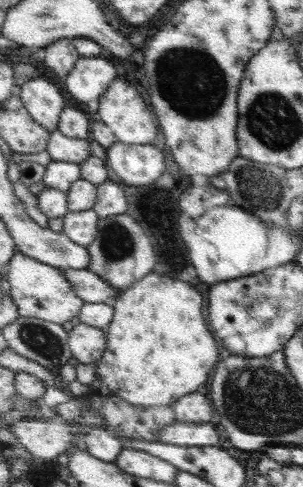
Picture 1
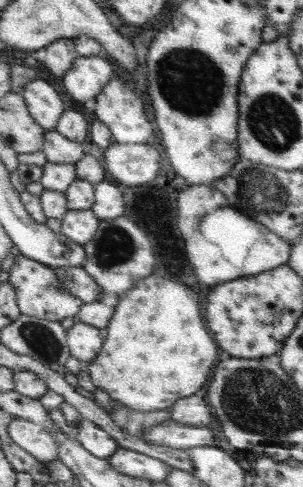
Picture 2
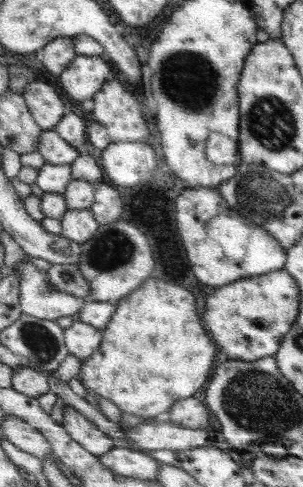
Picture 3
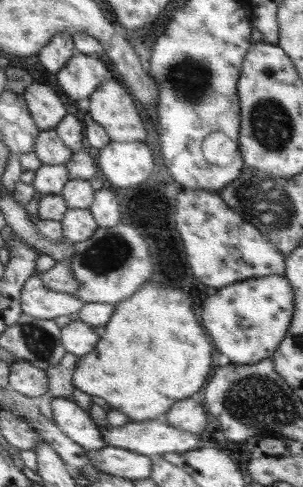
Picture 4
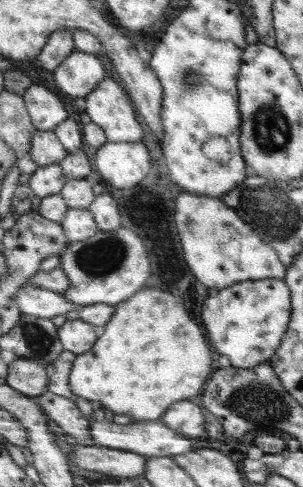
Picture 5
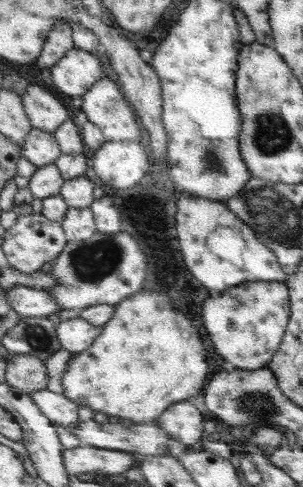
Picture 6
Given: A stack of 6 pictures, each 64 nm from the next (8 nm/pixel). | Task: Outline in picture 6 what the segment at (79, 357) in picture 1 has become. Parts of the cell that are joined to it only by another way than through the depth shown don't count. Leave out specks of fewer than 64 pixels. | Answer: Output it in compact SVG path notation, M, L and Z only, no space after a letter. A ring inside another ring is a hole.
M69 318L65 322L57 324L57 334L61 342L61 350L67 350L71 354L81 354L95 342L95 336L99 336L99 328L89 324L83 318Z

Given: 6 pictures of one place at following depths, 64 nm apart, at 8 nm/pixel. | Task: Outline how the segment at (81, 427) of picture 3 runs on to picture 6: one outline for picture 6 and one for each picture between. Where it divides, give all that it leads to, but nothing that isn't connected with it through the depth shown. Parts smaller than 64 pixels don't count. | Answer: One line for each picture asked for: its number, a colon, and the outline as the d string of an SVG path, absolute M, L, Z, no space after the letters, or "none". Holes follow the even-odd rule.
4: M53 396L53 422L59 426L65 438L73 440L83 450L99 450L103 448L103 438L97 434L97 424L91 422L89 414L75 406L69 398L55 398Z
5: M47 390L45 394L37 396L37 402L43 406L43 410L49 416L49 420L55 422L57 426L61 426L65 434L75 438L79 444L87 444L83 440L87 440L89 420L85 420L79 414L79 410L75 408L73 398L65 398L65 396L59 396L59 394Z
6: M43 388L39 392L33 392L31 396L33 396L33 402L45 412L45 416L49 420L53 420L57 426L61 424L65 428L65 426L71 426L77 422L77 408L79 406L73 400L65 398L63 394Z

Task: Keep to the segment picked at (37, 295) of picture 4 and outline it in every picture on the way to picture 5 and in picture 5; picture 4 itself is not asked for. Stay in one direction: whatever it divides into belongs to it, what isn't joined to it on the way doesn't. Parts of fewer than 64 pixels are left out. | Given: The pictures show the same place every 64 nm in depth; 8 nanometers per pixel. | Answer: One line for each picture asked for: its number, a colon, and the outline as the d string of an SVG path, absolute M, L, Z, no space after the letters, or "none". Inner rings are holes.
5: M27 284L23 288L15 288L13 292L17 292L15 304L19 304L19 310L23 312L23 316L37 316L37 318L51 320L57 314L63 316L77 308L77 306L69 304L61 294L43 290L43 288L31 286L31 284Z

